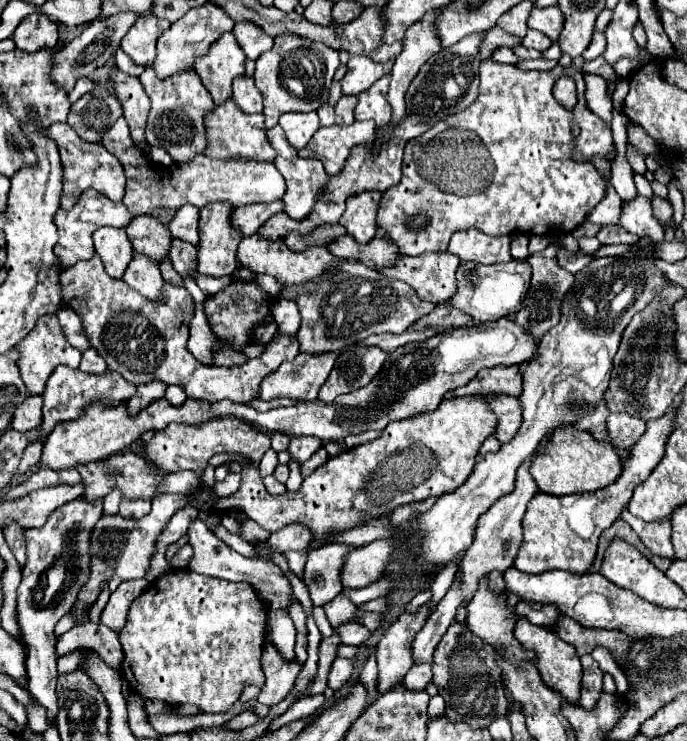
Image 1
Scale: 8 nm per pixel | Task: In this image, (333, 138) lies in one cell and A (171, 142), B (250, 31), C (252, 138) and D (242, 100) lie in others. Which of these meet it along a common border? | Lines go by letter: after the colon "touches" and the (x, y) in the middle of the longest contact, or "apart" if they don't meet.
A: apart
B: apart
C: apart
D: apart

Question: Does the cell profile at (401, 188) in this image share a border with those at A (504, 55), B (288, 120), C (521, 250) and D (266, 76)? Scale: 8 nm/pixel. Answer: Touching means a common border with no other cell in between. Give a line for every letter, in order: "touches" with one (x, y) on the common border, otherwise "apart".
A: touches (501, 62)
B: apart
C: touches (523, 234)
D: apart

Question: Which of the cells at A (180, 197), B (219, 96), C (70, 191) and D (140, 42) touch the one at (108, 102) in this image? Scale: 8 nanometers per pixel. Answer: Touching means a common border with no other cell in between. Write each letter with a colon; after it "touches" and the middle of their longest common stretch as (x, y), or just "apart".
A: touches (110, 127)
B: apart
C: touches (79, 136)
D: apart

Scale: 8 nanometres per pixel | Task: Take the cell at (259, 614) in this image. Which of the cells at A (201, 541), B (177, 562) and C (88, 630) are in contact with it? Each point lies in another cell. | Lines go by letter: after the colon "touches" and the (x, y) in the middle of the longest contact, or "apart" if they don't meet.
A: touches (232, 581)
B: touches (177, 569)
C: touches (121, 649)

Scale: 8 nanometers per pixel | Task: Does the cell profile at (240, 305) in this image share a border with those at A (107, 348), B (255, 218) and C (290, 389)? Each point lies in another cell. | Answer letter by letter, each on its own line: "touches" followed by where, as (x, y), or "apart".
A: touches (230, 365)
B: apart
C: apart

